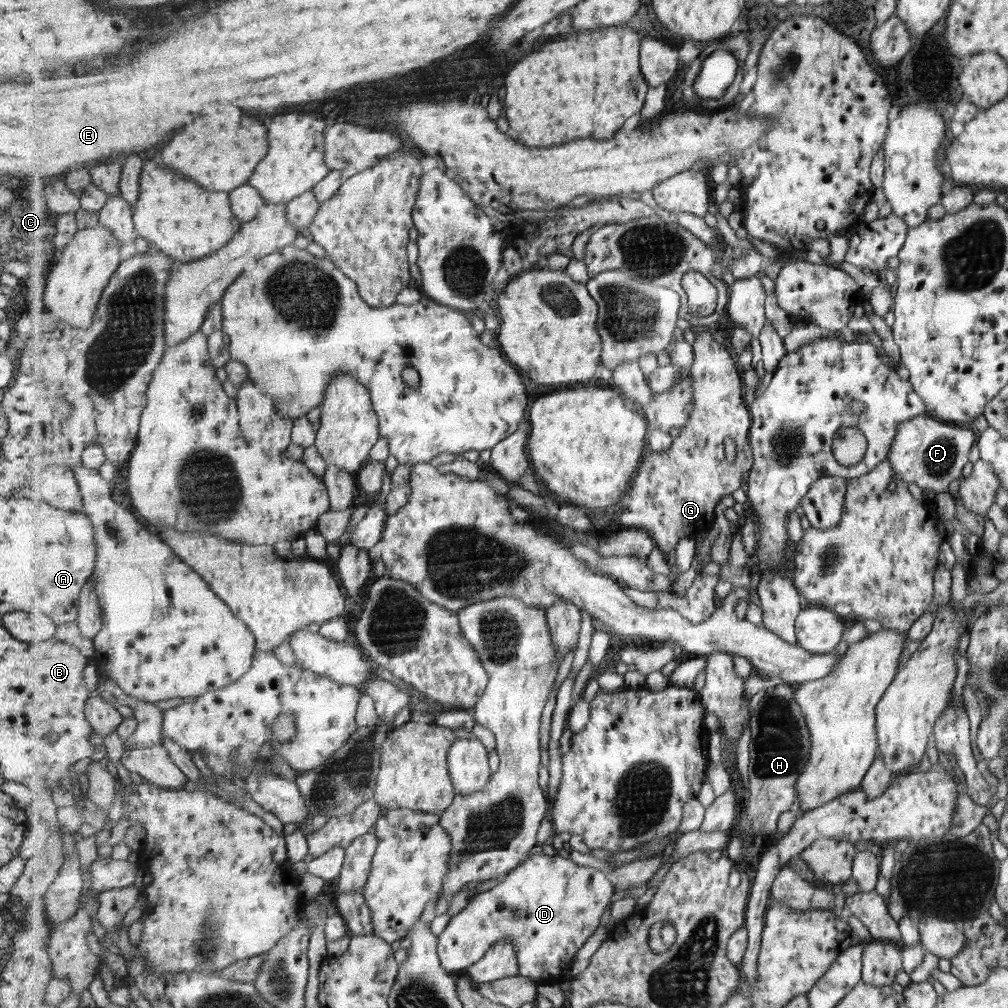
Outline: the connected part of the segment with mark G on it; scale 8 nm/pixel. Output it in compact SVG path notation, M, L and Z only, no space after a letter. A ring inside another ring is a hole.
M718 327L715 328L715 331L712 330L703 330L699 336L696 337L696 342L694 343L694 353L695 353L695 362L691 368L691 376L693 376L693 386L694 386L694 401L695 401L695 410L691 413L690 418L687 421L687 424L680 429L678 436L675 438L673 444L669 448L669 451L661 451L661 453L651 452L651 454L646 456L646 460L643 461L643 464L640 464L638 473L632 480L632 488L628 490L626 505L623 507L622 514L619 518L619 526L623 530L625 529L637 529L642 531L647 531L651 538L654 538L657 546L664 552L667 553L669 550L677 548L679 541L682 541L683 538L694 539L697 536L706 534L711 528L713 528L713 522L715 522L715 508L719 506L719 502L723 500L724 496L729 496L733 494L735 490L739 490L743 486L744 480L749 480L750 470L754 465L754 454L750 446L750 428L754 424L752 419L752 414L748 404L745 404L743 400L743 391L744 383L742 379L741 371L738 369L738 363L735 360L734 354L731 354L731 350L727 350L727 343L719 338L718 336ZM725 438L732 439L735 443L735 460L733 463L727 462L727 456L725 456Z

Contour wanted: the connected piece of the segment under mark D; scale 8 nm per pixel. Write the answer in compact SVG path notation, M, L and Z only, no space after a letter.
M534 854L499 884L470 898L466 907L448 922L438 937L442 965L451 973L464 973L481 960L495 943L509 941L518 950L521 976L532 978L537 983L558 981L573 964L579 948L583 948L595 930L601 927L601 916L605 914L603 910L609 908L615 891L614 884L602 870L580 866L570 858Z

